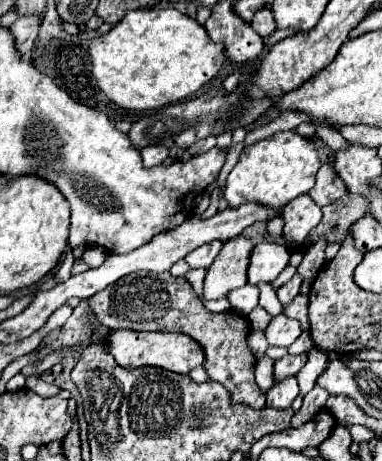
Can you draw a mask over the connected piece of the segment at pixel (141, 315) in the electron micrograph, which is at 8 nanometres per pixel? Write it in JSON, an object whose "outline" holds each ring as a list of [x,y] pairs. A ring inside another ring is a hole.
{"outline":[[[139,271],[131,273],[117,283],[109,285],[103,293],[89,299],[89,305],[97,319],[109,329],[131,329],[131,331],[179,331],[195,337],[205,351],[205,371],[211,381],[221,383],[231,393],[231,403],[243,403],[253,409],[265,407],[265,395],[255,383],[255,357],[247,347],[249,323],[247,319],[229,309],[225,313],[211,313],[205,309],[193,287],[185,277],[175,277],[169,271],[153,273]]]}

